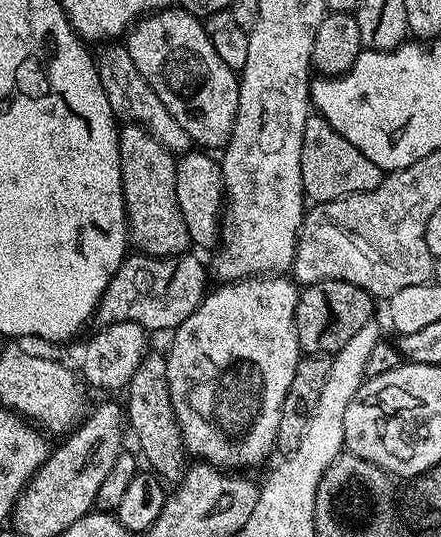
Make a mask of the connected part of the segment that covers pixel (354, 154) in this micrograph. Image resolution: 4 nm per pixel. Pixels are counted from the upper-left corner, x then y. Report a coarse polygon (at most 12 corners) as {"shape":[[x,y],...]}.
{"shape":[[331,123],[303,127],[301,182],[310,202],[370,193],[383,171]]}

